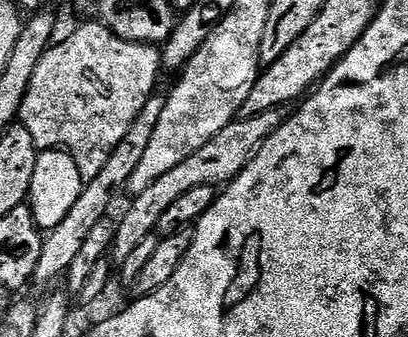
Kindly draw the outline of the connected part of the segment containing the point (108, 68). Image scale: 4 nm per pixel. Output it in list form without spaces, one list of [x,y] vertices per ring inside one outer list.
[[[100,20],[85,22],[78,30],[71,31],[62,42],[61,39],[54,41],[43,60],[39,60],[39,68],[35,68],[35,76],[31,78],[27,96],[23,98],[20,125],[31,132],[38,151],[68,150],[73,155],[82,179],[90,182],[99,176],[99,172],[103,172],[119,140],[123,140],[131,124],[135,124],[135,116],[139,116],[147,100],[154,97],[157,74],[161,73],[161,52],[156,45],[121,38]]]

